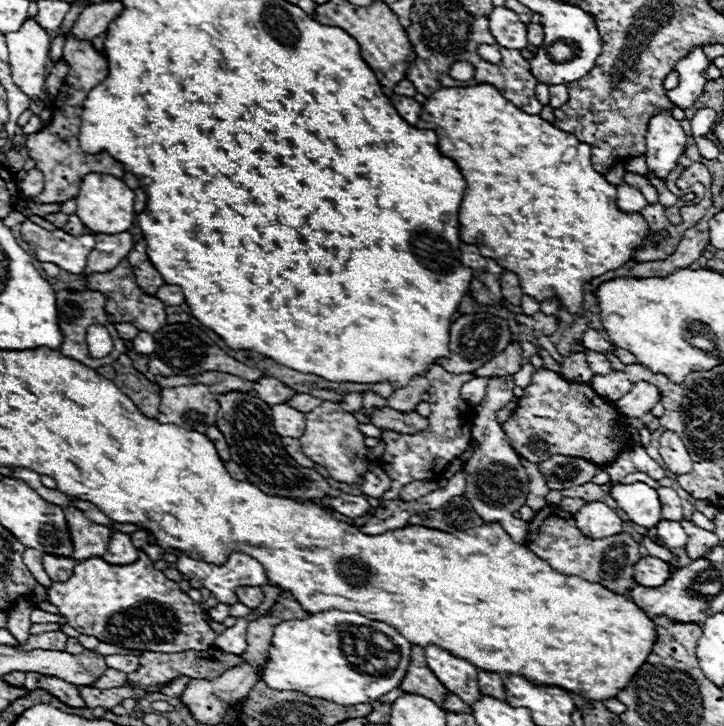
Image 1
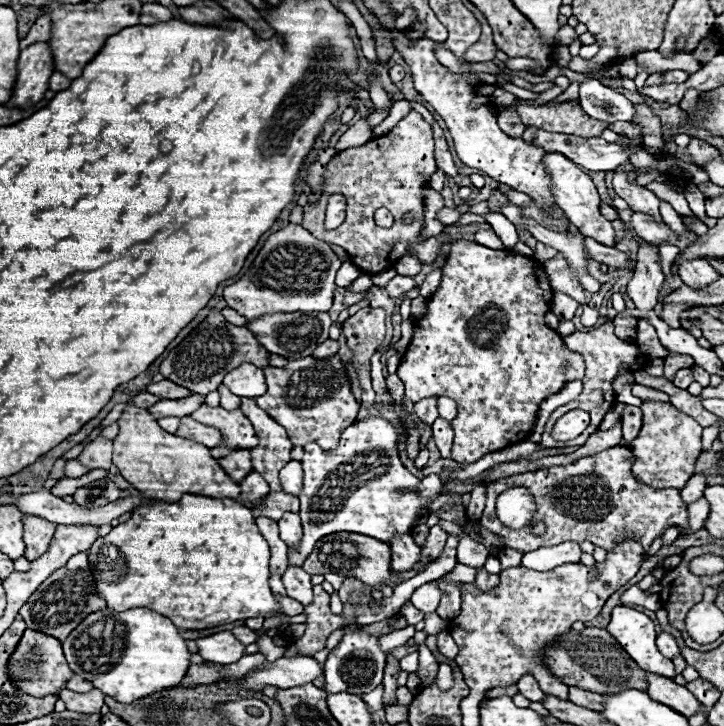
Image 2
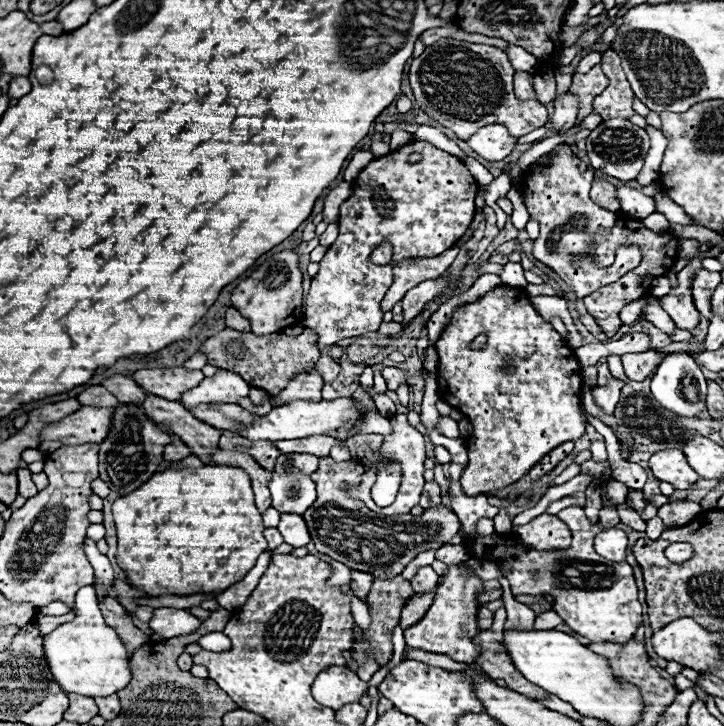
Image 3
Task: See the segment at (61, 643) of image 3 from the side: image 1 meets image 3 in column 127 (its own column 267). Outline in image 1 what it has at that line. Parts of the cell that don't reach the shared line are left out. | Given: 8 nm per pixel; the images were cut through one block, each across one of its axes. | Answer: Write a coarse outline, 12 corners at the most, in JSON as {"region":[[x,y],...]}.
{"region":[[328,610],[278,622],[260,678],[342,706],[398,688],[410,644]]}

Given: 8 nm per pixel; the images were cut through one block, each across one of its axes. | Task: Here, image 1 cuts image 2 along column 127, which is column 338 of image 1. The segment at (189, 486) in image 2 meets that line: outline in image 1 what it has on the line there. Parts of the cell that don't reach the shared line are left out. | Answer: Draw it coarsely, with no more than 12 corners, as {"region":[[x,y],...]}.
{"region":[[332,402],[306,416],[304,454],[358,482],[368,450],[358,420]]}

